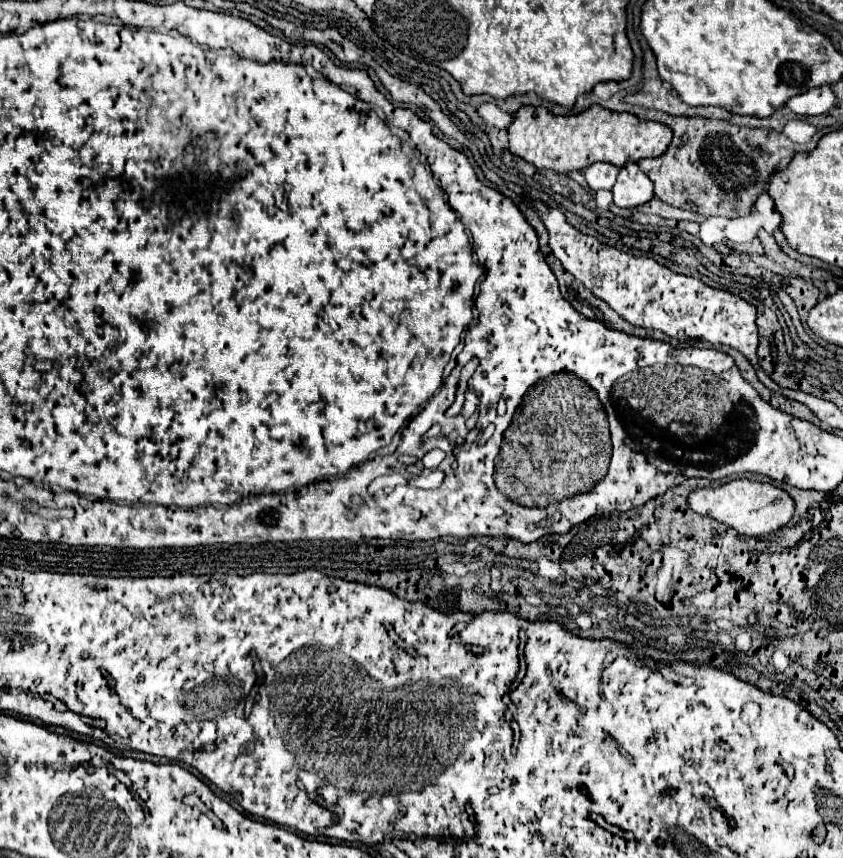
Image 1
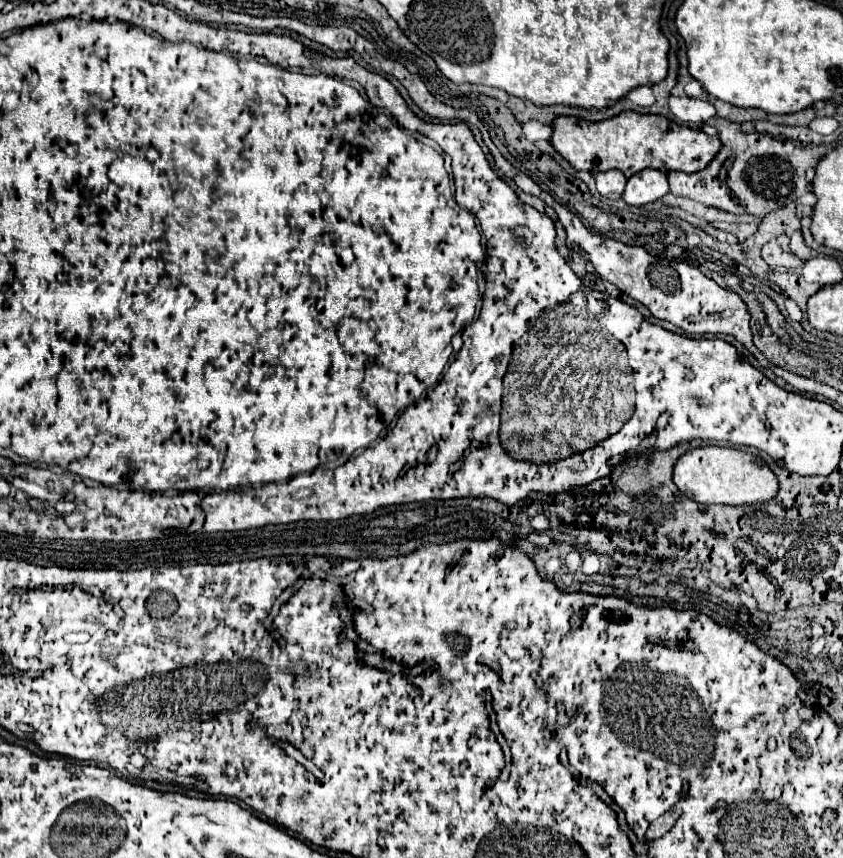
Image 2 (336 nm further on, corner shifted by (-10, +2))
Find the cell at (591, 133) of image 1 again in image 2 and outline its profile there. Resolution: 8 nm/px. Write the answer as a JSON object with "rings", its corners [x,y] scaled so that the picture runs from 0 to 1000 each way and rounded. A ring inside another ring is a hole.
{"rings":[[[739,129],[732,136],[703,143],[689,136],[661,136],[654,167],[687,199],[734,197],[741,206],[767,195],[827,202],[855,176],[853,160],[841,160],[829,150],[803,146],[786,134],[763,134],[756,129]]]}

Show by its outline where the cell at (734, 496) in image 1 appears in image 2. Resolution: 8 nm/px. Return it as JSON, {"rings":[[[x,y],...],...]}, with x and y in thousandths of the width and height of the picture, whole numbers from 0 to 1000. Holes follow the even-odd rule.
{"rings":[[[853,519],[824,521],[808,530],[798,544],[798,561],[810,577],[834,589],[893,589],[917,582],[924,572],[924,561],[905,535],[872,521]]]}

